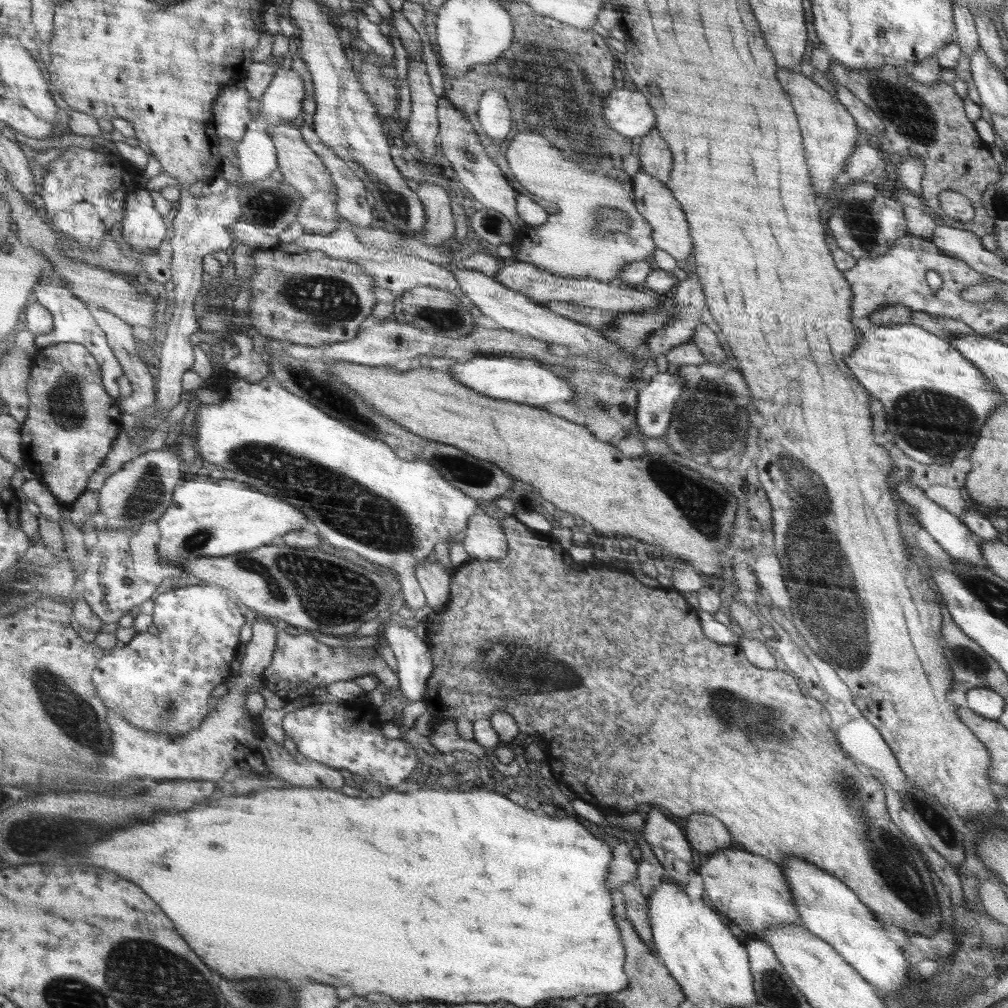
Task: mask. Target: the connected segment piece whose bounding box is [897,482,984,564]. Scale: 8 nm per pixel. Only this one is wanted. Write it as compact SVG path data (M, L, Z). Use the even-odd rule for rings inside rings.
M899 483L897 485L897 492L899 492L904 502L915 508L915 513L920 513L918 514L918 519L920 519L921 529L928 532L949 555L952 555L953 558L970 562L970 564L983 564L980 544L984 542L984 539L981 536L973 534L956 516L942 508L936 500L927 498L927 495L924 495L920 488L913 486L911 483Z

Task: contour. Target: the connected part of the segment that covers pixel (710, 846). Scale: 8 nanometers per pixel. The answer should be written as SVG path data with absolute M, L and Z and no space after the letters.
M706 812L687 817L685 837L702 858L726 850L732 844L730 830L723 821Z

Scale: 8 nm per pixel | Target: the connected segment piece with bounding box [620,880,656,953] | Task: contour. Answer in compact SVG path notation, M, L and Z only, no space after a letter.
M636 881L624 882L620 886L622 895L623 916L635 926L635 932L646 942L647 948L656 953L653 944L652 925L648 919L647 898L636 888Z

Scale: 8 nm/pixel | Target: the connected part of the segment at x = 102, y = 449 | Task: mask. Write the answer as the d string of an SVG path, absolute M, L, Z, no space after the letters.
M64 342L39 348L34 358L32 378L28 390L32 407L23 426L22 450L26 465L57 498L60 504L74 504L88 491L90 480L98 468L104 466L112 444L122 432L123 408L119 399L107 391L103 379L103 365L84 344Z

